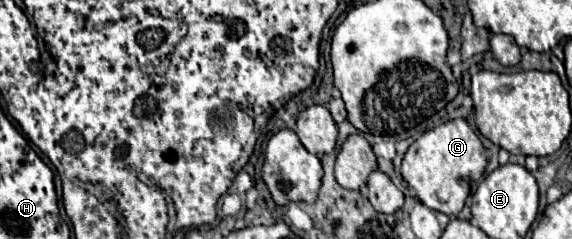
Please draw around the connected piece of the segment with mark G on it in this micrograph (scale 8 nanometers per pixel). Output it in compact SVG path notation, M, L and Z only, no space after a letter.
M456 118L416 138L404 154L400 174L422 204L426 204L430 210L456 216L464 208L464 202L472 190L472 182L482 178L486 164L484 146L478 134L464 118Z

